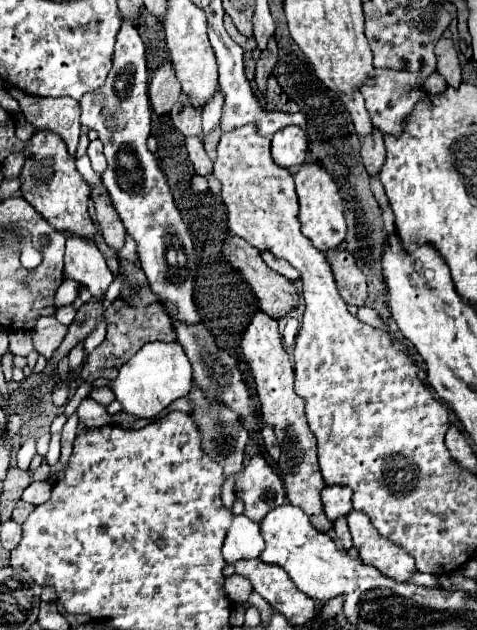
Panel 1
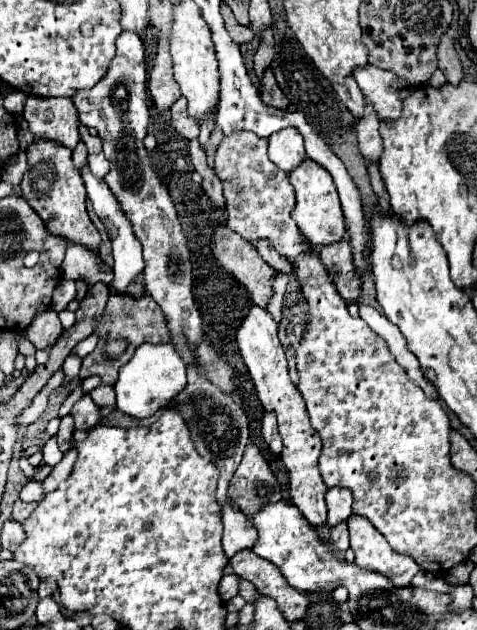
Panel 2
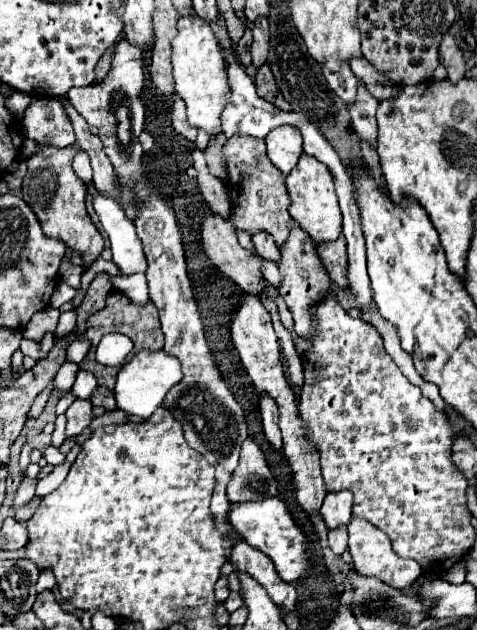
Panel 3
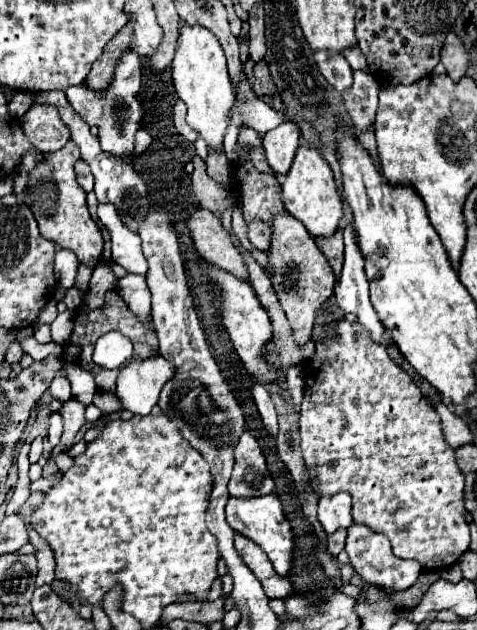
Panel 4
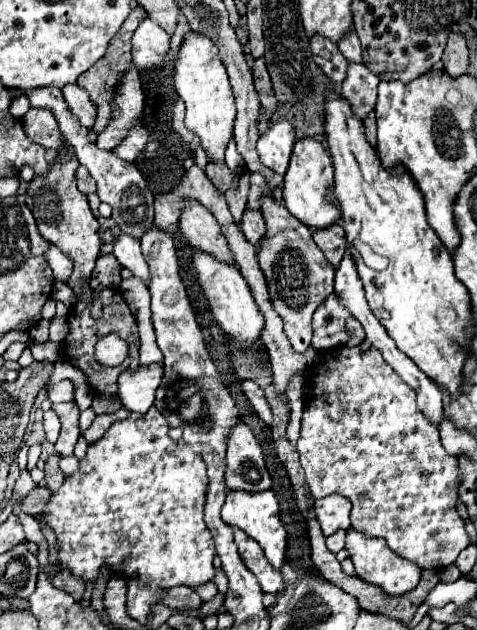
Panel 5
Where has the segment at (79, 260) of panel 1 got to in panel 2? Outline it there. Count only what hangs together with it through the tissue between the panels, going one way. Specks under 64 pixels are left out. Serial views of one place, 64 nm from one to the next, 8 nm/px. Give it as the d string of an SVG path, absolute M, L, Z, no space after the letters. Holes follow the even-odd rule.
M68 242L66 258L62 262L62 276L68 280L84 280L88 286L94 286L98 282L110 284L112 272L100 270L100 254L98 250L90 250L82 244Z

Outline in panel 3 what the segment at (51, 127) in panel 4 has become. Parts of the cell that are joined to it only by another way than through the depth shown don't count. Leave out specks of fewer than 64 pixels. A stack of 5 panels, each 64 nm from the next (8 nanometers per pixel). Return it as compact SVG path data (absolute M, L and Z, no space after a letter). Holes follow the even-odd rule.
M34 98L24 114L26 136L38 146L72 146L76 136L64 104L58 98Z

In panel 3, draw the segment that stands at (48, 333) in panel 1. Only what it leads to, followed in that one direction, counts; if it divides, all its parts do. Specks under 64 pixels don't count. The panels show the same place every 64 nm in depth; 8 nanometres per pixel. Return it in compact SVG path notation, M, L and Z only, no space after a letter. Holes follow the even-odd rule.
M46 308L46 310L40 310L38 314L34 314L34 318L30 320L30 324L26 326L24 330L24 338L30 338L34 342L42 342L44 334L54 334L56 332L56 326L58 326L58 316L60 312L56 308Z

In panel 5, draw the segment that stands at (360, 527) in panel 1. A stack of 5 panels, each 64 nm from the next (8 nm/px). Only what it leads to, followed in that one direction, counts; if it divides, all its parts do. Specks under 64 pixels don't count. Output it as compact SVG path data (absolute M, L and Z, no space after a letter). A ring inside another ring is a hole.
M350 528L346 534L346 550L348 550L350 560L354 562L358 578L362 578L364 582L370 582L374 586L380 586L386 594L406 594L418 584L422 570L414 562L404 560L398 554L394 554L388 548L384 538L374 538L374 536L368 536L364 532Z

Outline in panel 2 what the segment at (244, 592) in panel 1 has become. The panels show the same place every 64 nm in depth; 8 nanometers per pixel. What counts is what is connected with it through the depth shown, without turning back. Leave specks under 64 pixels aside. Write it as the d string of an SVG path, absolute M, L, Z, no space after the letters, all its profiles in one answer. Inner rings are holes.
M236 574L224 576L222 582L220 582L220 588L218 588L218 594L222 596L222 600L228 602L230 598L238 596L238 592L240 592L240 578Z

